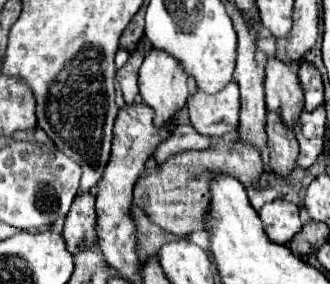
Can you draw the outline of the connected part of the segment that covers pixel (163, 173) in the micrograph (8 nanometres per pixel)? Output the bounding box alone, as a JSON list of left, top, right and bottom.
[134,139,262,237]

